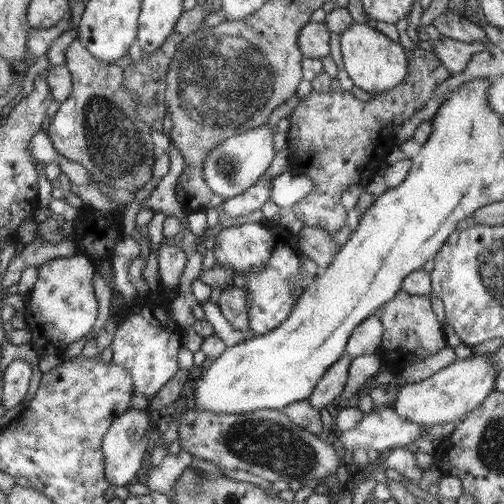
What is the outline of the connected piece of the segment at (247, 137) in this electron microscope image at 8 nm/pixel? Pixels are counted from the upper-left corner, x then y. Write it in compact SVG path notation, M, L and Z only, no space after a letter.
M268 122L256 128L232 135L219 142L204 159L203 175L211 190L225 200L243 194L268 170L276 151Z

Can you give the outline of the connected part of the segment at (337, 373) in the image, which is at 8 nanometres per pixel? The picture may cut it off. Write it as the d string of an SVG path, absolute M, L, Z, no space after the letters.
M345 352L322 375L316 388L314 388L314 391L307 400L312 408L316 408L318 412L321 412L328 404L331 404L336 398L342 395L352 361L353 357Z

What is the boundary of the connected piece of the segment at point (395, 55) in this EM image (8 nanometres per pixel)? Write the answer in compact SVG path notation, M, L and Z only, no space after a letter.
M354 22L340 34L340 49L344 58L344 72L353 83L369 93L379 93L400 84L407 74L409 62L405 50L389 36L371 26Z

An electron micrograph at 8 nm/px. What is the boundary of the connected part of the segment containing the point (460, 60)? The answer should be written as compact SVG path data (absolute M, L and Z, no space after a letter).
M442 37L439 41L431 40L431 44L434 46L434 55L452 74L464 72L472 56L484 50L485 46L480 41L466 44L448 37Z

